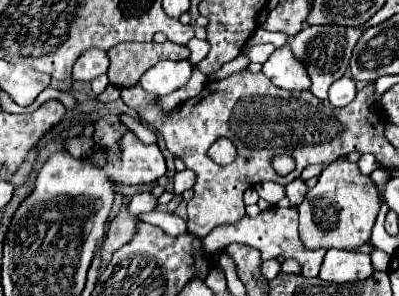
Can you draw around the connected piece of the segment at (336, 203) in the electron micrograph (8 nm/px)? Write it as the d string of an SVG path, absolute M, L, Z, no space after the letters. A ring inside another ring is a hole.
M338 158L336 162L328 164L320 180L314 188L308 190L304 202L298 206L300 210L300 240L308 248L340 248L340 250L354 250L360 244L366 244L370 238L372 226L376 222L380 200L378 188L364 176L358 164L350 162L348 158Z

